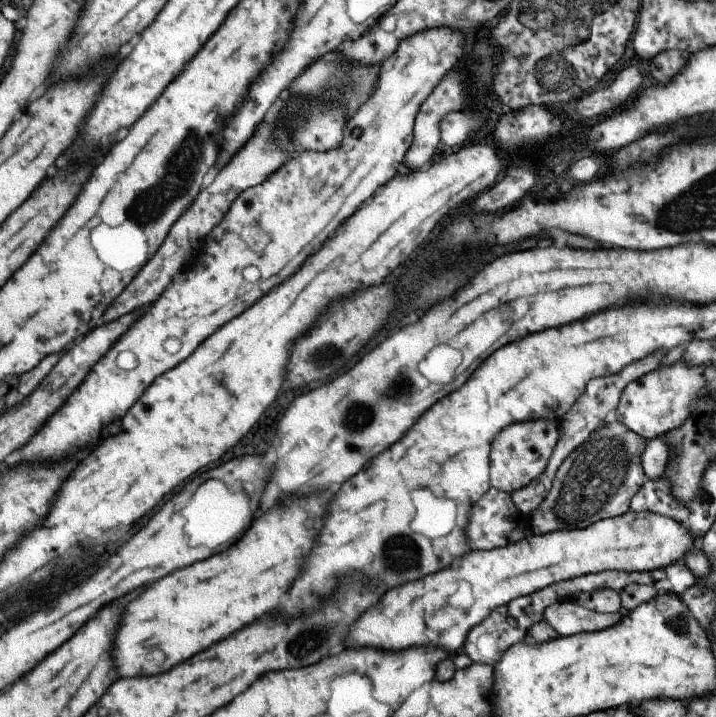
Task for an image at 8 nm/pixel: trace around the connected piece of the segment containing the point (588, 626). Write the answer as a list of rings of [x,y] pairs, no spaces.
[[[566,600],[552,602],[542,612],[542,619],[561,637],[605,630],[617,624],[620,617],[618,613],[587,610]]]

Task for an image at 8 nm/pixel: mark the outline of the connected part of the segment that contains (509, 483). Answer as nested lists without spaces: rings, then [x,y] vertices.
[[[523,420],[505,426],[494,436],[489,454],[489,484],[503,492],[515,492],[535,480],[547,466],[558,439],[558,425],[551,420]]]

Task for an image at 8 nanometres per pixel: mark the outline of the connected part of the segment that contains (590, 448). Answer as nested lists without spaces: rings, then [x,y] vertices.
[[[621,422],[602,423],[583,444],[572,450],[555,472],[543,502],[530,512],[530,534],[544,535],[555,530],[582,529],[599,520],[629,510],[632,496],[646,481],[640,456],[645,440]]]

